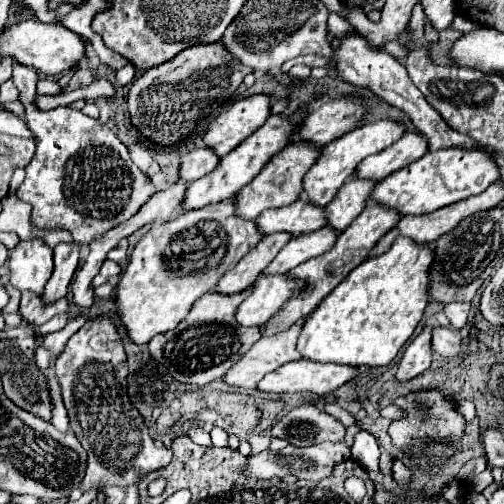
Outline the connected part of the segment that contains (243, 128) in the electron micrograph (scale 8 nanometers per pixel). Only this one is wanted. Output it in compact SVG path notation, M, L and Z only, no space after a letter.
M254 94L236 100L228 110L216 116L202 134L206 148L216 152L218 158L226 156L240 142L244 142L256 128L260 128L270 116L270 98Z

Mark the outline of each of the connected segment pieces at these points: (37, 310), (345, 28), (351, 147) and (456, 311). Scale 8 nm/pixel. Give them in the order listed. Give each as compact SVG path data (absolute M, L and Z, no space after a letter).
M22 292L22 302L20 302L20 314L34 322L36 326L48 322L54 314L66 314L68 312L68 300L56 300L54 304L44 304L42 296L34 296L34 292Z
M330 14L330 18L328 18L328 30L330 30L332 36L346 36L346 32L354 32L352 24L348 24L346 20L342 20L336 14Z
M378 120L368 126L360 126L348 134L340 136L338 140L326 144L326 148L322 148L322 154L318 156L318 160L312 164L312 168L306 172L306 176L302 180L302 196L306 194L306 200L310 204L318 204L318 206L328 204L334 198L334 194L338 192L338 188L354 174L356 166L366 156L382 152L392 142L396 142L402 134L404 134L404 124L398 124L392 120Z
M452 302L444 306L444 312L452 324L452 328L462 328L468 322L468 312L470 312L470 304L468 302Z

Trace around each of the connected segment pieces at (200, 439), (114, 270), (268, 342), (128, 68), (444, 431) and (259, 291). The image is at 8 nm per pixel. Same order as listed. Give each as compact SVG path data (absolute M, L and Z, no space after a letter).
M195 426L189 430L188 437L198 445L205 447L213 446L210 434L200 426Z
M104 260L102 268L100 268L100 272L94 276L92 284L94 284L94 286L100 286L100 284L108 282L112 276L118 276L118 274L120 274L120 264L114 264L112 260Z
M298 320L286 332L280 332L270 338L260 338L250 348L250 352L246 352L242 360L238 360L238 364L234 364L230 372L224 374L222 380L228 386L252 390L268 372L274 372L282 364L300 360L302 356L296 350L296 340L298 340L302 324L304 320Z
M128 62L126 66L117 71L116 82L120 85L127 85L131 83L135 76L135 67L131 62Z
M430 390L430 392L408 394L404 398L398 398L396 404L406 410L406 418L404 420L398 420L398 422L392 422L390 428L388 428L388 432L392 436L392 442L394 442L396 448L402 448L402 450L404 448L410 448L412 446L412 440L422 440L422 442L428 442L428 440L458 442L462 438L466 420L456 412L454 404L448 402L442 392Z
M286 274L260 276L252 286L250 296L238 306L238 324L260 326L268 322L300 288L306 288L302 286L302 280L286 280Z

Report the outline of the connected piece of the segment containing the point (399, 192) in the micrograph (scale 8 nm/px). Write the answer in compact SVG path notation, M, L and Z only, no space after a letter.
M446 148L428 152L420 160L378 182L370 194L370 200L386 208L394 208L400 216L418 216L482 194L496 180L498 166L488 152L482 152L480 148Z

